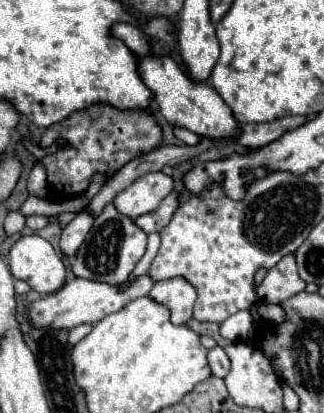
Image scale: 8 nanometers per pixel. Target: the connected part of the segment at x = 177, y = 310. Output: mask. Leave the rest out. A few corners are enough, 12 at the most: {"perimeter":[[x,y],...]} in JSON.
{"perimeter":[[183,278],[155,282],[149,298],[167,306],[171,322],[191,320],[197,294]]}

